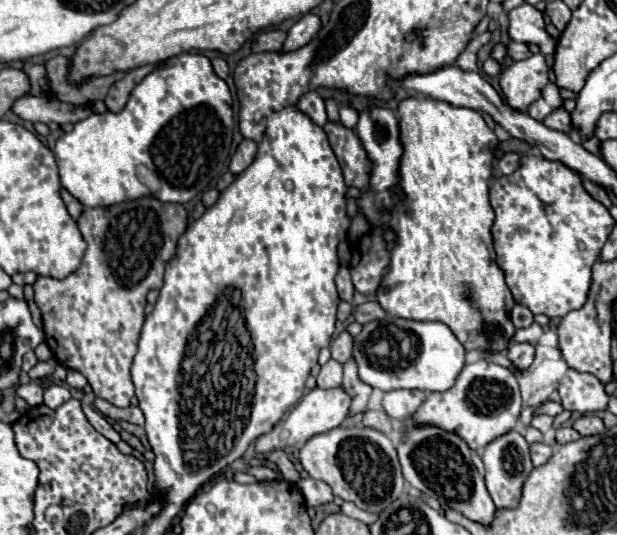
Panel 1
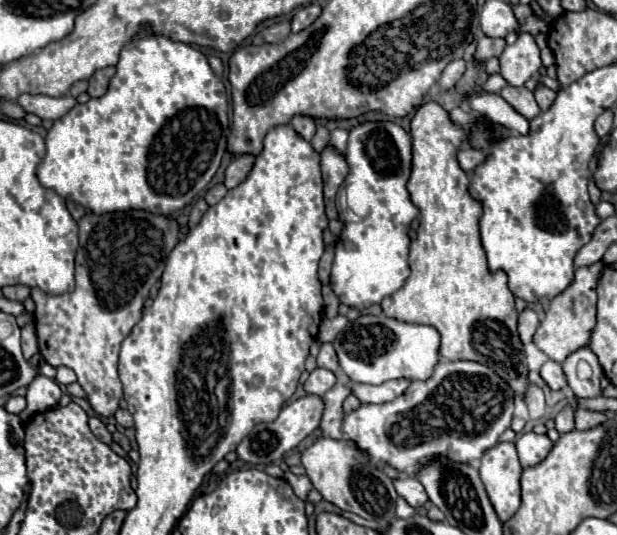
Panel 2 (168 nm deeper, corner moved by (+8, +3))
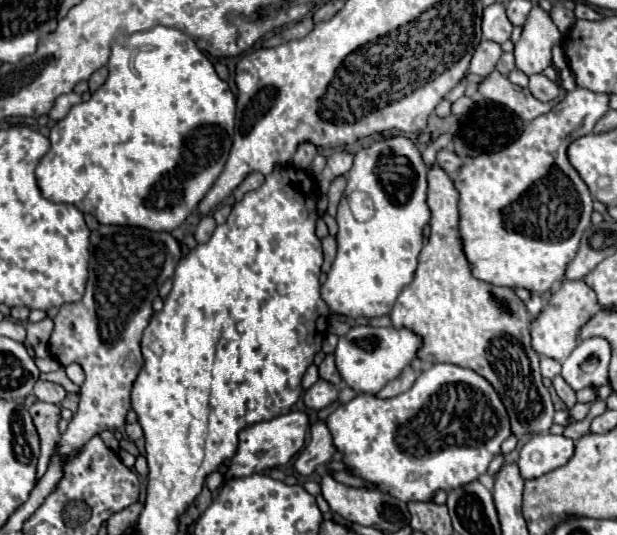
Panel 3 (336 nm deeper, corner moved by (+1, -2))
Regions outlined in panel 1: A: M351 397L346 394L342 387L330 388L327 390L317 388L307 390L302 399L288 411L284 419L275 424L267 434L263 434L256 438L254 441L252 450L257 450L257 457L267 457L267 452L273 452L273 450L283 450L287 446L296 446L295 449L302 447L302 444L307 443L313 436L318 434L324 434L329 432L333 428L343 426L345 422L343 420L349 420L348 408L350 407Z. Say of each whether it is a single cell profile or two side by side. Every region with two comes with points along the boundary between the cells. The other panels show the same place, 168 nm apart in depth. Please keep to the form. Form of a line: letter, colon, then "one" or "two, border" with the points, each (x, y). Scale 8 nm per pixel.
A: one

